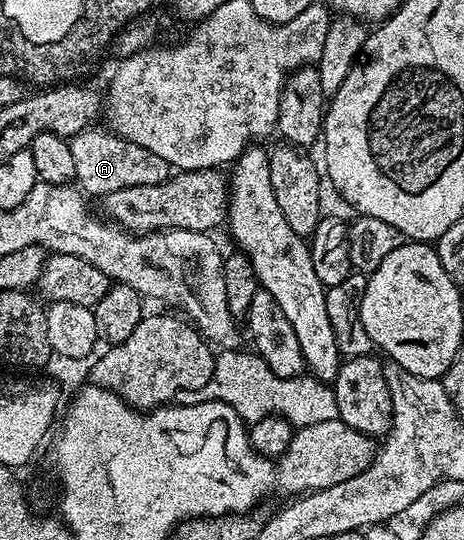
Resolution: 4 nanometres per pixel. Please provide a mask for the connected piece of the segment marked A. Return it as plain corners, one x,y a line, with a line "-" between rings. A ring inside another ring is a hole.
109,128
98,129
81,130
69,139
72,157
76,163
76,182
87,195
105,196
112,192
120,192
120,188
125,186
160,184
164,179
171,177
171,166
160,160
160,156
148,152
148,148
132,144

